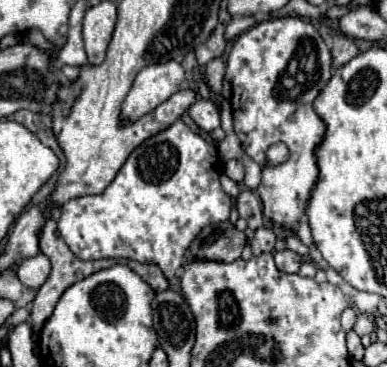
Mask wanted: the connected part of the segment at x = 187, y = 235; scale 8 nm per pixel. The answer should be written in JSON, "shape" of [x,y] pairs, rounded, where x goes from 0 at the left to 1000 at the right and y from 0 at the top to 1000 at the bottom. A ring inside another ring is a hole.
{"shape":[[[460,324],[434,351],[357,395],[264,531],[222,531],[165,553],[160,586],[150,597],[150,629],[181,684],[207,706],[326,700],[357,717],[398,717],[419,733],[429,760],[444,760],[455,733],[475,722],[481,684],[517,624],[563,602],[589,602],[599,553],[563,493],[568,471],[574,439],[558,395],[532,390],[522,368],[501,362],[475,330]]]}

